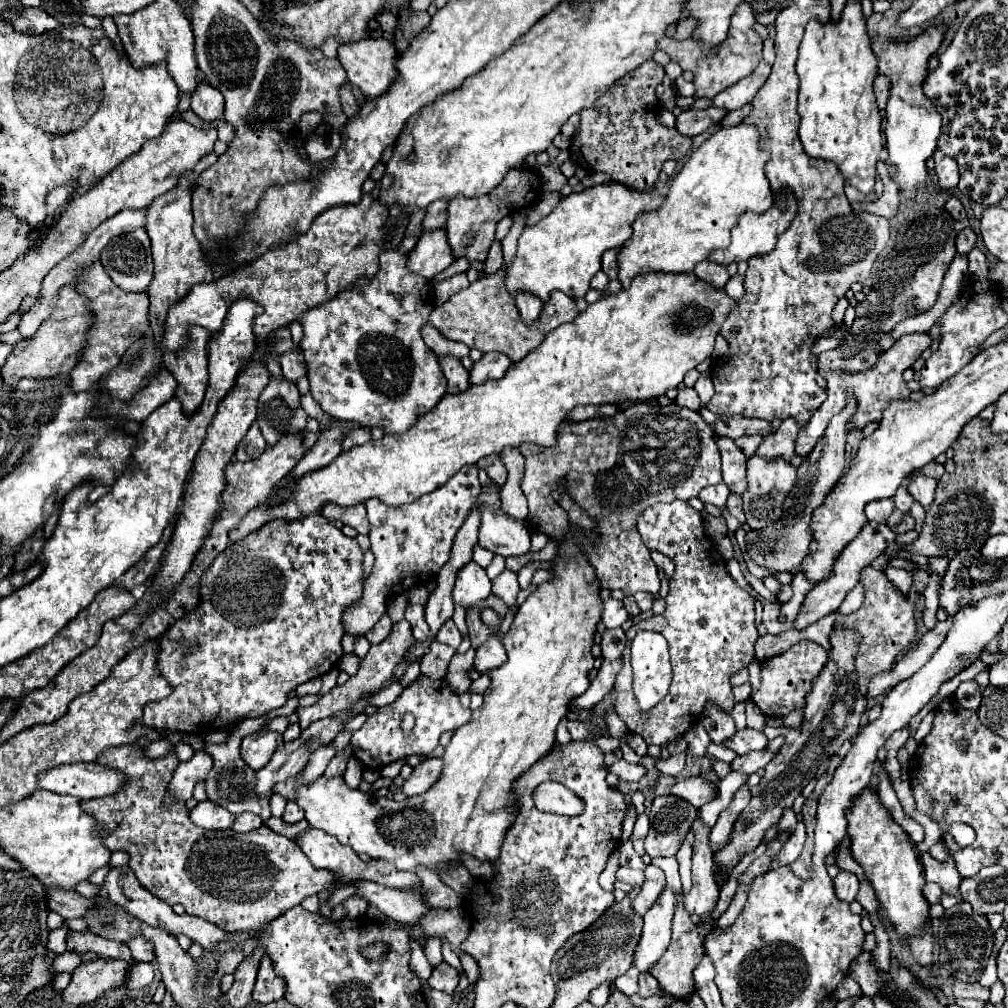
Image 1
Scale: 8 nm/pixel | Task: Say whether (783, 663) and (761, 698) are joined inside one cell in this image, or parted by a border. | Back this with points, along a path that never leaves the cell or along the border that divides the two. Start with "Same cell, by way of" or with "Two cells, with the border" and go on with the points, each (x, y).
Same cell, by way of (772, 680)

